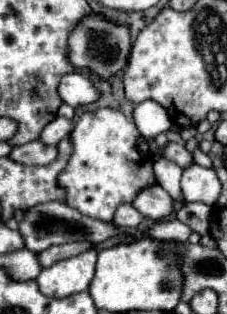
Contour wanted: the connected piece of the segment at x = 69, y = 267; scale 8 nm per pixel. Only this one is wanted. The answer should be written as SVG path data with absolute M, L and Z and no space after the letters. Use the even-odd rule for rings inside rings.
M90 249L76 257L56 261L52 267L42 269L36 283L48 297L68 297L86 291L94 279L98 251Z

